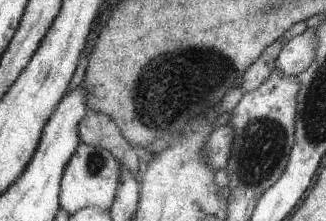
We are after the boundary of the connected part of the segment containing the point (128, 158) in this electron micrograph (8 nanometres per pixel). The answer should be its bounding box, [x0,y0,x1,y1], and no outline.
[78,111,144,184]

